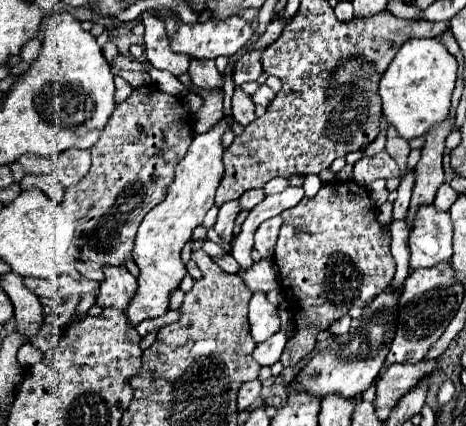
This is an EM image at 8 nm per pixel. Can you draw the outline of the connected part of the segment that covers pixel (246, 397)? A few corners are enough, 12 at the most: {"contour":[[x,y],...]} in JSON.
{"contour":[[245,382],[239,388],[239,410],[249,408],[259,396],[261,382]]}

